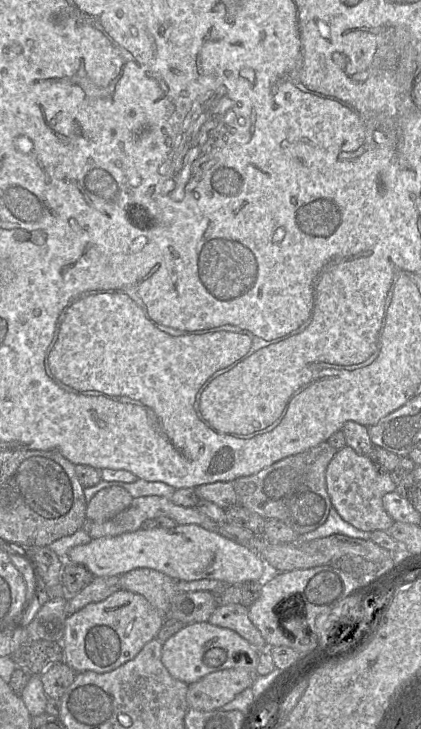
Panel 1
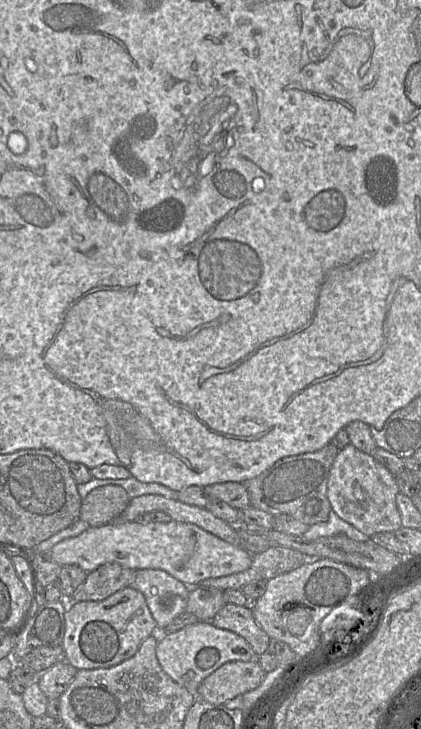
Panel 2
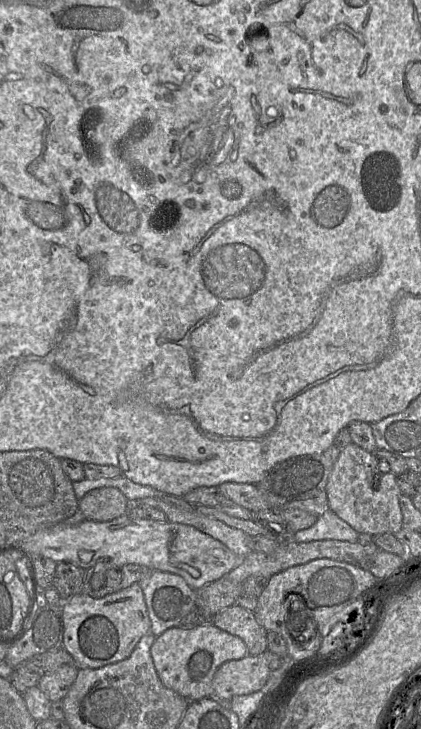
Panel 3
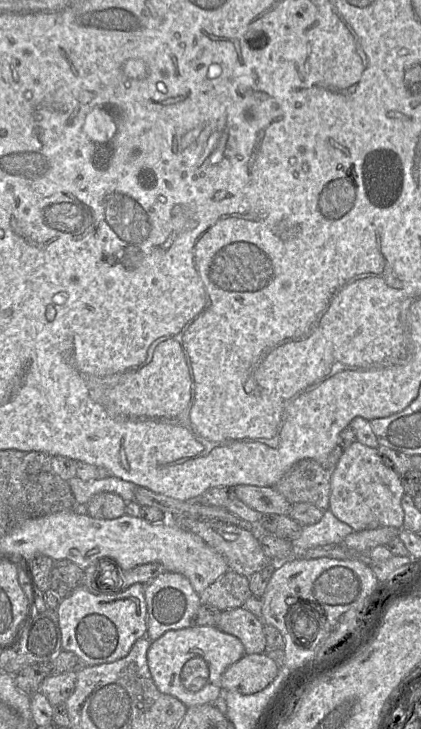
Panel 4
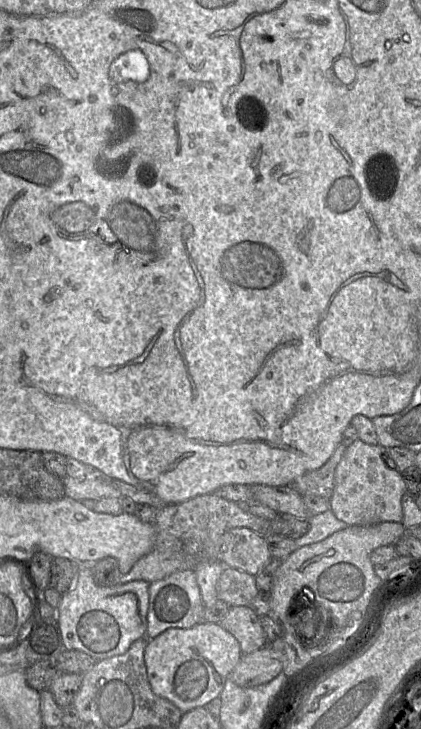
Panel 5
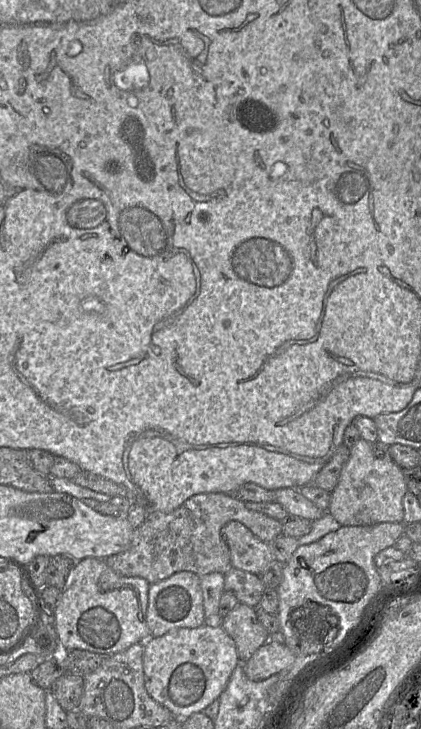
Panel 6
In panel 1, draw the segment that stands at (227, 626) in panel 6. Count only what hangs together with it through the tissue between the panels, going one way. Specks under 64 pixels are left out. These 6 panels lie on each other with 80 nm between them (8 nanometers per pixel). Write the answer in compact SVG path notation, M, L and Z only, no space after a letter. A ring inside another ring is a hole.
M241 603L218 605L208 621L212 625L235 631L259 651L267 650L264 638L249 618L248 608Z

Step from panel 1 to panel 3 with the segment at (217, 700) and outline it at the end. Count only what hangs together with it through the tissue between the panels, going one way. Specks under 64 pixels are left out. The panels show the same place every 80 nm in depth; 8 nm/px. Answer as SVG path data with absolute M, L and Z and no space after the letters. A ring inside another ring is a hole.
M246 655L240 660L231 660L222 664L212 680L212 697L221 702L229 702L235 696L252 694L266 684L271 670L261 655Z

